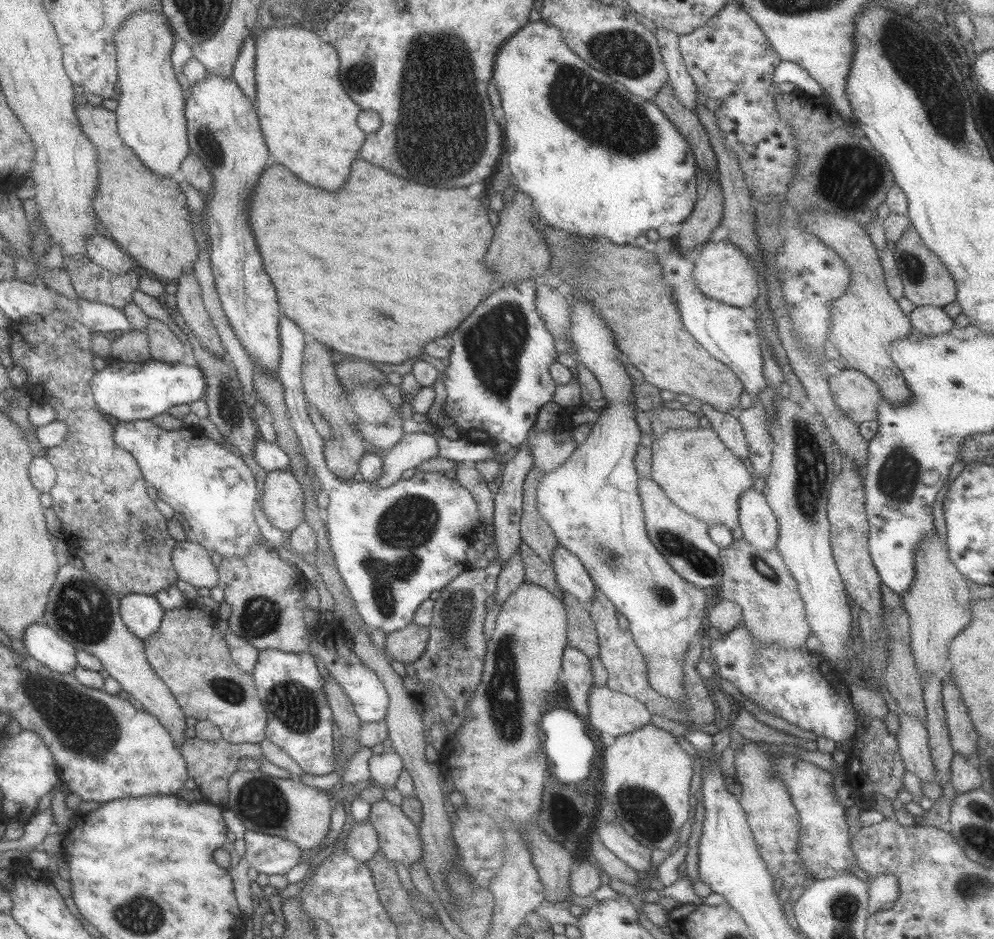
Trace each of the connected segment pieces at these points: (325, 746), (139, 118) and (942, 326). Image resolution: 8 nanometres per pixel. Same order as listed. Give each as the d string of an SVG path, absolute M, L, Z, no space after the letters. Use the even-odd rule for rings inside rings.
M268 648L260 652L252 675L267 712L265 738L287 752L305 774L319 779L335 772L333 712L326 699L325 680L318 672L314 656L308 650L296 654Z
M139 10L115 34L121 93L115 111L118 134L144 167L160 179L179 177L181 164L191 152L184 114L185 91L176 79L170 58L175 35L167 22L162 10Z
M917 306L909 317L913 328L927 335L948 332L955 326L953 318L939 306Z

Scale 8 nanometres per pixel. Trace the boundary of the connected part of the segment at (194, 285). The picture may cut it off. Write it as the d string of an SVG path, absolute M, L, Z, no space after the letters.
M182 272L178 278L177 307L185 318L185 323L192 329L204 348L211 350L215 355L223 359L229 358L222 349L221 336L216 328L211 314L203 303L202 288L198 284L198 278L192 272Z

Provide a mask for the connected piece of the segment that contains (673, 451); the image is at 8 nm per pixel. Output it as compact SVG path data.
M705 427L668 429L661 437L653 440L651 451L651 479L662 487L662 490L672 502L683 508L684 512L703 520L708 526L714 523L722 523L731 531L738 526L738 499L744 490L753 487L756 480L752 476L752 471L747 461L736 456L720 440L718 433L714 429Z

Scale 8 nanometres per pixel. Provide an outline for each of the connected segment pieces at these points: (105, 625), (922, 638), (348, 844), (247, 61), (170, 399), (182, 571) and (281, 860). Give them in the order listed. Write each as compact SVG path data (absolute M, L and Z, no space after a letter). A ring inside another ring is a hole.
M75 560L60 565L57 574L42 622L72 644L76 651L84 650L96 656L108 676L115 678L128 695L140 701L144 710L153 714L168 729L174 744L182 747L188 738L184 736L186 716L169 687L148 663L143 640L136 638L122 621L121 598L108 584L79 566Z
M936 531L933 535L930 535L929 537L926 537L925 539L922 539L913 550L913 568L914 568L914 576L912 584L910 585L910 588L902 595L902 598L904 599L904 608L907 610L907 613L909 614L909 620L910 620L910 629L911 629L911 643L910 647L912 648L912 655L914 655L914 661L916 661L916 669L918 669L922 674L922 679L924 680L924 674L936 674L936 675L944 675L948 674L948 670L950 670L950 662L948 662L948 647L950 647L950 643L952 643L952 640L958 636L962 630L966 629L966 626L970 625L970 620L972 619L971 615L971 603L970 600L973 597L973 594L970 590L971 583L965 578L964 575L961 574L961 572L952 564L952 561L950 560L948 548L944 544L944 541L942 541L942 538L938 535L938 532Z
M368 820L356 823L346 838L344 848L358 862L369 861L379 850L376 829Z
M252 36L245 38L242 43L238 58L234 63L232 77L255 106L255 42Z
M109 358L107 365L94 375L91 391L98 408L118 420L151 420L158 414L168 413L171 406L191 404L204 398L205 378L196 366L181 362L168 364L154 359L140 364Z
M190 538L178 542L172 551L171 561L179 579L198 589L211 589L219 583L219 571L211 561L210 552Z
M245 830L245 859L262 874L288 874L300 860L302 849L291 840Z

